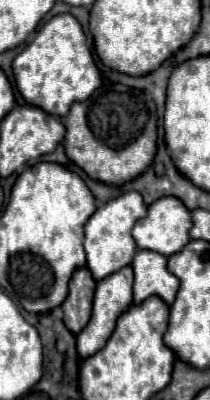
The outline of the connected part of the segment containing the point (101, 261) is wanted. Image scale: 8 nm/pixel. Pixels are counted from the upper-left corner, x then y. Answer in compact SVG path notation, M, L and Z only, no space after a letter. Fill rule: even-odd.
M128 192L128 194L122 194L114 200L110 200L106 206L98 208L94 212L94 216L87 221L84 226L86 267L92 272L94 280L102 280L132 262L134 252L136 252L136 242L130 232L132 232L134 222L144 214L146 214L146 206L144 206L144 200L140 198L140 194Z

